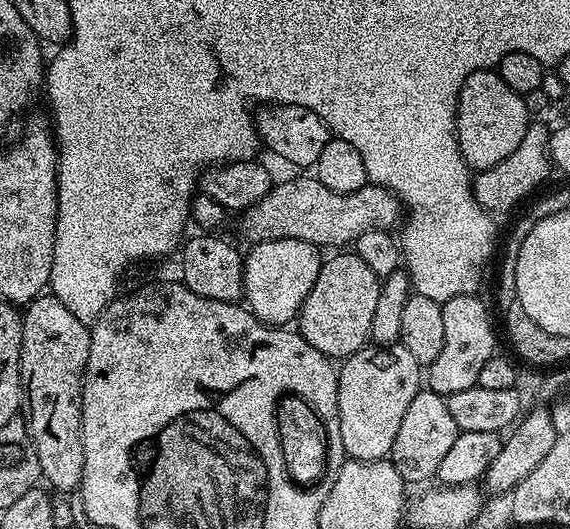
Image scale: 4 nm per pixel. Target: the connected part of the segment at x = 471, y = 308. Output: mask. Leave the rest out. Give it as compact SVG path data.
M477 293L461 294L442 303L444 312L444 348L428 368L428 386L437 394L464 392L464 388L478 385L480 372L488 360L495 357L494 322L490 310L478 299Z

